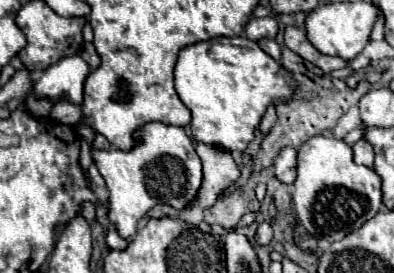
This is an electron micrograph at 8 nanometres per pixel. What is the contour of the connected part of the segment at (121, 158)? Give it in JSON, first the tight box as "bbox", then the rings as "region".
{"bbox":[92,123,202,239],"region":[[[148,123],[142,127],[142,139],[144,143],[128,153],[120,149],[92,151],[98,171],[108,187],[108,219],[124,239],[136,233],[138,221],[158,203],[166,203],[178,211],[190,207],[202,185],[200,157],[182,127]]]}

